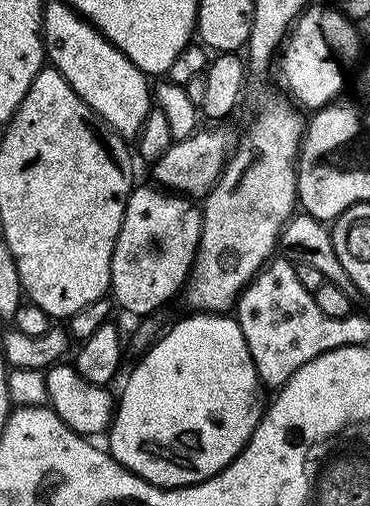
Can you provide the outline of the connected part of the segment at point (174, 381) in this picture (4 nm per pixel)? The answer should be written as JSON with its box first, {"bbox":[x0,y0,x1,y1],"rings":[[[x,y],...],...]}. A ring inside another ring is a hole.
{"bbox":[109,313,265,487],"rings":[[[191,313],[188,316],[188,319],[181,320],[176,327],[174,324],[167,334],[155,342],[150,351],[136,362],[139,364],[132,369],[131,376],[128,377],[127,384],[123,387],[123,396],[118,396],[115,417],[109,428],[109,436],[111,435],[109,454],[125,469],[129,469],[137,477],[158,487],[188,487],[219,475],[243,452],[265,410],[265,403],[259,400],[259,391],[261,392],[259,374],[253,365],[249,345],[239,328],[238,318],[228,317],[223,313]]]}

